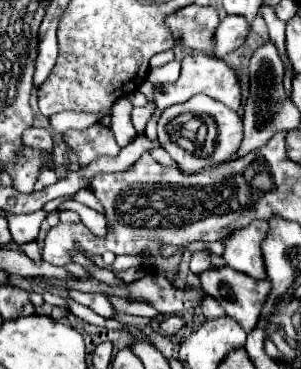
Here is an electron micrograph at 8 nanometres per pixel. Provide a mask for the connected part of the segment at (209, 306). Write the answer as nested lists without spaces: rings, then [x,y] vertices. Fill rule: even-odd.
[[[206,296],[204,300],[202,300],[202,306],[200,306],[200,310],[202,310],[202,314],[208,318],[208,320],[216,320],[216,318],[222,318],[222,316],[226,316],[226,312],[224,312],[224,308],[212,298],[212,296]]]

